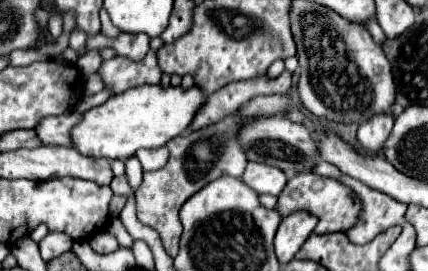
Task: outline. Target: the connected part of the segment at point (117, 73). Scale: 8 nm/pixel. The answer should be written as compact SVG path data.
M151 50L141 62L131 62L121 56L105 60L99 68L99 76L103 78L105 86L113 90L113 94L119 94L141 84L157 84L161 80L161 68L155 52Z

